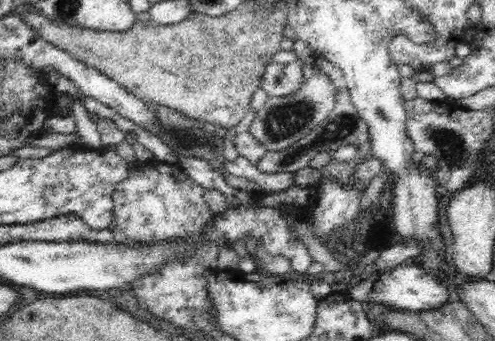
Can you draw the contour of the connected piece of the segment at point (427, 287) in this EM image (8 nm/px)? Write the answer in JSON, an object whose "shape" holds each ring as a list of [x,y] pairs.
{"shape":[[[413,262],[409,265],[404,263],[403,265],[395,266],[381,273],[374,271],[371,276],[358,285],[348,288],[344,296],[352,297],[352,299],[363,304],[369,301],[376,301],[378,304],[382,304],[384,308],[392,307],[392,309],[400,311],[421,311],[444,306],[448,302],[448,294],[450,292],[446,284],[440,281],[440,278],[426,273],[417,262]]]}

